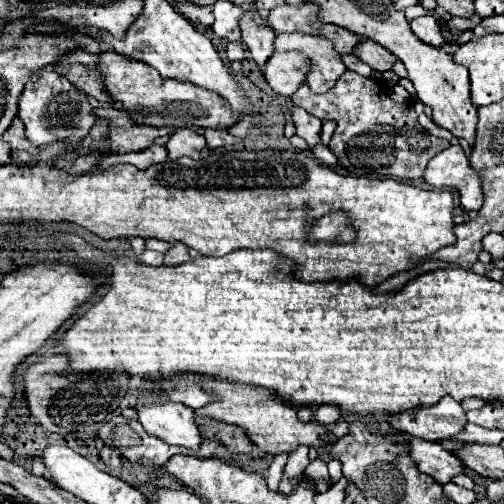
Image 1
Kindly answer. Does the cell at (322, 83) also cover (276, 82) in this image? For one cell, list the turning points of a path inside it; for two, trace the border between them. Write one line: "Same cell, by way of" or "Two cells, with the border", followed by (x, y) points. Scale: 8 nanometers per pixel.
Two cells, with the border (275, 52), (300, 51), (301, 53), (308, 55), (308, 58), (312, 59), (310, 71), (307, 75), (306, 84)

